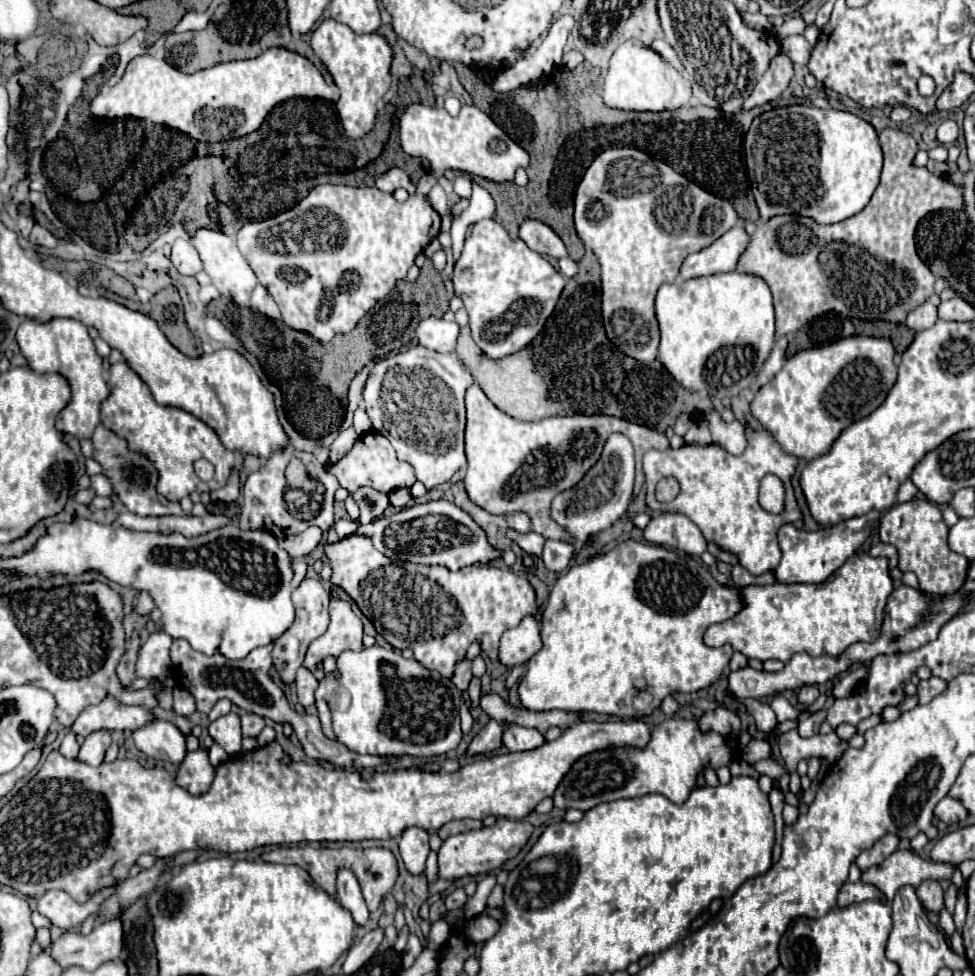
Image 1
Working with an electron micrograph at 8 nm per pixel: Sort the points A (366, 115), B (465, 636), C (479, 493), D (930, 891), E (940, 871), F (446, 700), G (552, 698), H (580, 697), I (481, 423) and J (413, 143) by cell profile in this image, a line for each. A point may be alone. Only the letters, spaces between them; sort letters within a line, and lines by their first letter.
A
B
C I
D
E
F
G H
J

